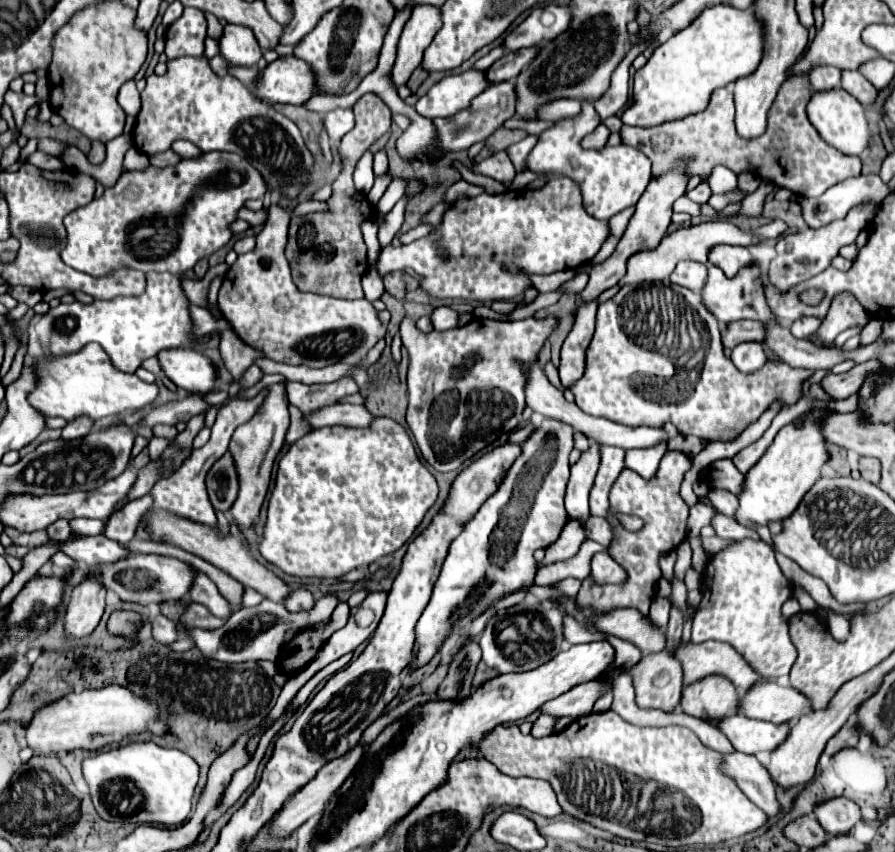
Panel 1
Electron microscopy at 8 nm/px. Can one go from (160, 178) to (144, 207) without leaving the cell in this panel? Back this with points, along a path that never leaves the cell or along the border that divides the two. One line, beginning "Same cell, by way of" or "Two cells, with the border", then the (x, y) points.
Same cell, by way of (154, 196)

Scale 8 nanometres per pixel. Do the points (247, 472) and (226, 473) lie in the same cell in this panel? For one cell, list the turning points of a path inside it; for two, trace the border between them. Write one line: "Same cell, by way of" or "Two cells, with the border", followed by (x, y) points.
Two cells, with the border (227, 514), (234, 501), (236, 501), (239, 491), (236, 466), (234, 465), (232, 455), (228, 452)

